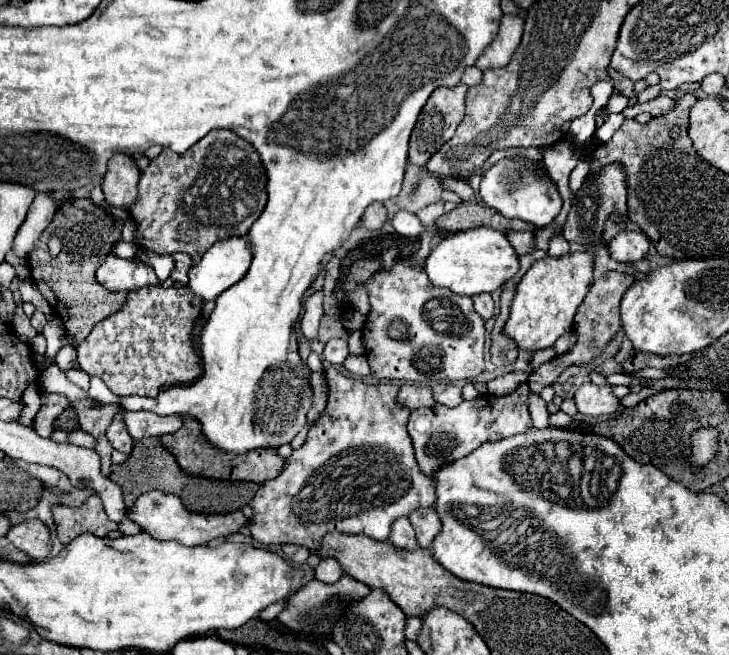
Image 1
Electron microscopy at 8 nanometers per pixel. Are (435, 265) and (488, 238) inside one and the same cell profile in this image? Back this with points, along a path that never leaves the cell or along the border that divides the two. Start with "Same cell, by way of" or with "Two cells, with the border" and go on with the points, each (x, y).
Same cell, by way of (439, 265)

